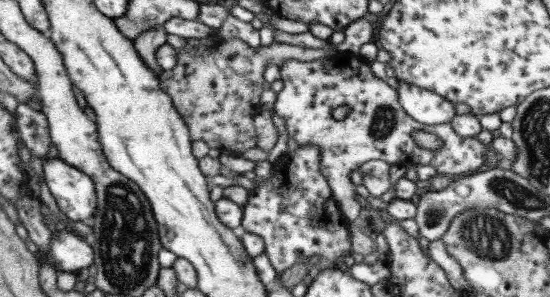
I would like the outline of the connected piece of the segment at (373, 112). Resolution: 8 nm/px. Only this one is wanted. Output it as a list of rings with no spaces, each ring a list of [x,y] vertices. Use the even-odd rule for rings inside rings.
[[[328,57],[314,61],[296,61],[287,59],[279,66],[280,78],[283,81],[282,89],[276,94],[272,107],[273,113],[278,115],[284,122],[286,133],[291,136],[298,146],[315,145],[319,153],[319,172],[327,181],[331,196],[336,202],[340,213],[352,223],[358,218],[360,206],[356,202],[355,185],[348,179],[348,173],[353,169],[370,160],[380,160],[394,164],[405,164],[413,167],[418,165],[430,165],[438,174],[446,174],[461,177],[478,169],[484,163],[484,152],[487,146],[482,144],[476,137],[462,138],[452,130],[449,123],[436,126],[428,126],[413,121],[411,117],[399,106],[397,91],[388,86],[382,79],[376,78],[370,72],[369,63],[350,57]],[[339,105],[348,106],[348,115],[337,121],[333,119],[332,110]],[[424,131],[440,139],[442,145],[438,150],[425,150],[418,147],[413,140],[412,132]]]

